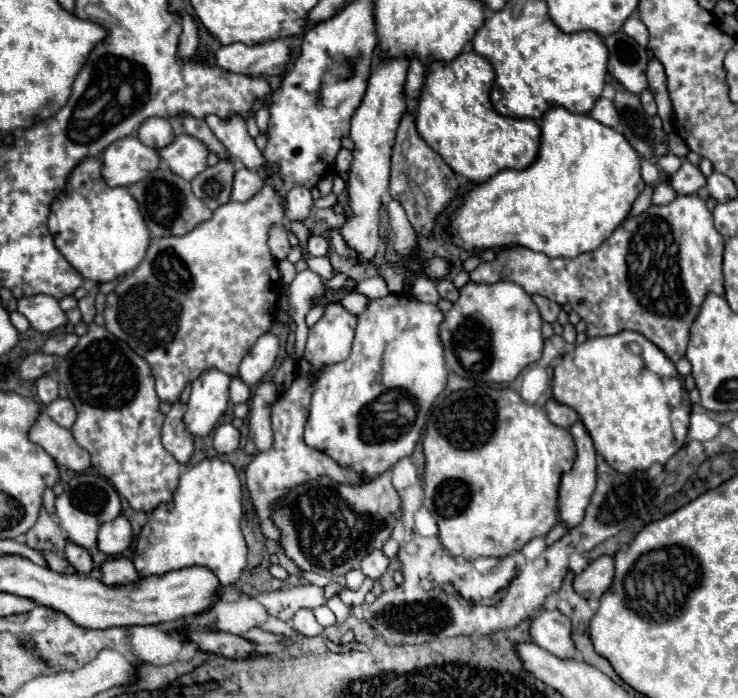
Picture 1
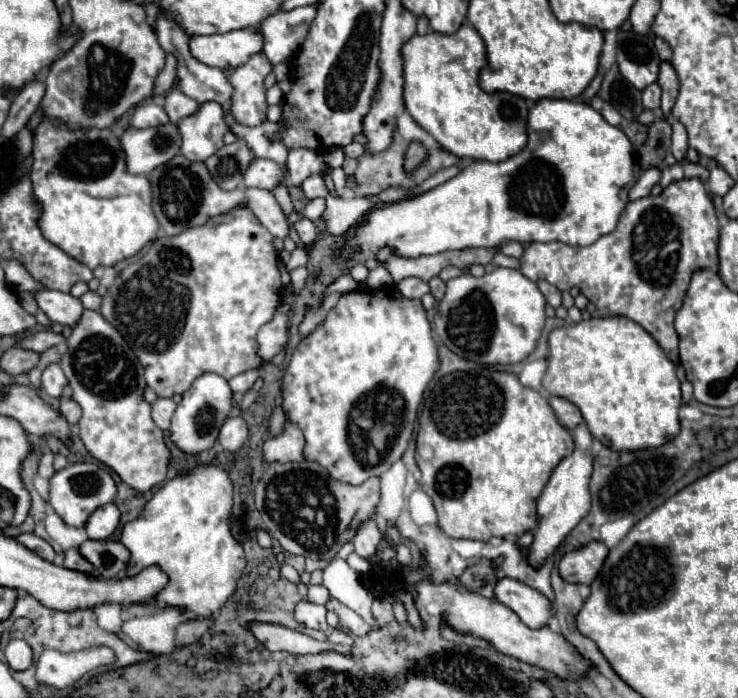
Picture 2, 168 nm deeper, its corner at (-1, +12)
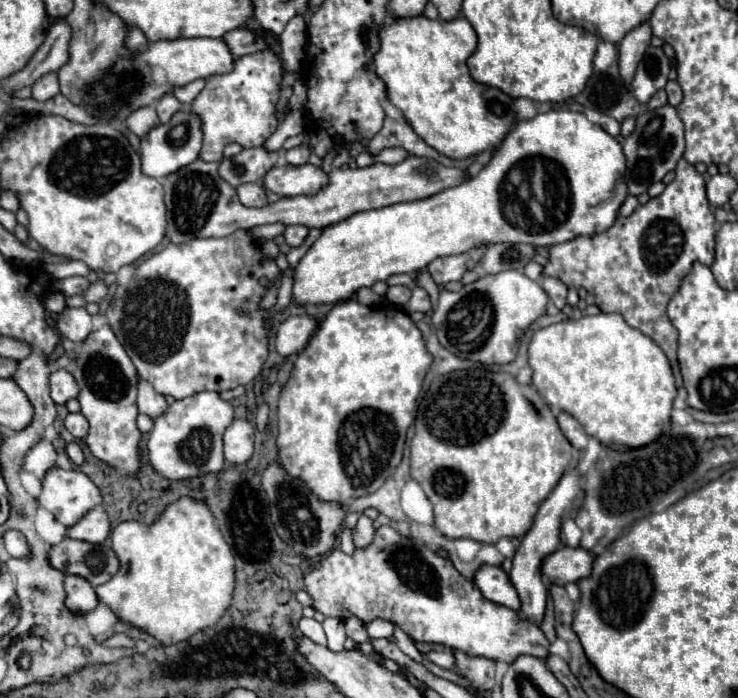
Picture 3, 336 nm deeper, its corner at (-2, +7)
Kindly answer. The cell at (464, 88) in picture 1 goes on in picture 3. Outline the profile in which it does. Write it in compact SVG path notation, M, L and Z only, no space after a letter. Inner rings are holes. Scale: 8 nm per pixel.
M425 15L417 17L387 17L387 23L379 29L379 51L373 55L375 71L387 87L387 99L405 115L411 129L439 153L465 159L479 155L489 147L495 147L503 141L507 131L515 125L515 105L513 99L501 89L481 85L473 81L467 69L467 57L477 47L477 35L465 17L455 17L451 21L427 19Z

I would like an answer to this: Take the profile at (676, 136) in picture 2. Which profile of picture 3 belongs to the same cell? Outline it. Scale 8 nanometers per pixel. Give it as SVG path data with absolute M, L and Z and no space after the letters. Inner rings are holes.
M685 159L675 169L675 179L665 191L639 205L629 217L617 221L593 237L575 237L551 247L543 277L557 277L567 287L585 287L595 295L603 313L619 313L625 321L651 337L667 355L677 387L683 379L677 365L677 329L667 317L667 303L679 289L683 277L695 261L713 263L715 255L715 217L705 197L703 175Z

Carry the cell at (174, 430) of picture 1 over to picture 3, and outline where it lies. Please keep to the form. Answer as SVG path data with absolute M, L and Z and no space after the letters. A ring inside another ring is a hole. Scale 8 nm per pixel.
M139 379L139 385L137 385L137 407L139 407L139 413L145 413L151 419L155 419L167 409L167 401L147 381Z

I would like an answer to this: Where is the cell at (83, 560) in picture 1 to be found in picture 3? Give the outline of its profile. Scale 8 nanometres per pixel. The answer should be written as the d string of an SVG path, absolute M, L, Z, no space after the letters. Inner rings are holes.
M67 575L65 577L65 607L77 615L85 615L87 611L93 611L97 607L99 599L83 577Z

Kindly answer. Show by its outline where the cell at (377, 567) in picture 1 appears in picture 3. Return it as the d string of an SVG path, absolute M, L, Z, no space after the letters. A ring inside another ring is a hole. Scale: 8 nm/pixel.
M365 515L359 517L355 529L353 529L353 543L357 547L367 547L371 541L373 541L373 535L375 535L375 527L373 527L373 521Z

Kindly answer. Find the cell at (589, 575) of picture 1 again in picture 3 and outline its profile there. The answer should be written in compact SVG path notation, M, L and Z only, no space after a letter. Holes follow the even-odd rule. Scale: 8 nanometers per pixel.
M559 547L551 555L543 557L541 573L553 583L553 585L567 585L575 583L591 573L593 555L581 547Z

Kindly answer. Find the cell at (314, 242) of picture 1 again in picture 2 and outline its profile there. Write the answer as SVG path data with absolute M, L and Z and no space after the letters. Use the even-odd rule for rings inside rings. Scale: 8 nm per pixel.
M308 218L298 220L298 222L294 224L294 228L296 228L296 232L298 232L302 244L310 246L310 244L316 242L316 226L314 226L314 222L310 222Z

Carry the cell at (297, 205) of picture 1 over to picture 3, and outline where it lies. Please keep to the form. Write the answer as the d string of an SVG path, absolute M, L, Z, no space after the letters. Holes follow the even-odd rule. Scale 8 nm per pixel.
M297 145L297 147L289 149L285 157L287 157L287 161L289 161L291 165L305 165L305 163L309 161L309 155L311 155L309 145Z

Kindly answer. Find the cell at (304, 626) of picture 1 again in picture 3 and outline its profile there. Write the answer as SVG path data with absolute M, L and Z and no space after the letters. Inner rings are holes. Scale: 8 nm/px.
M301 619L301 621L299 621L299 629L301 629L301 633L303 633L307 639L311 639L313 643L317 643L317 645L325 645L325 643L327 643L325 633L323 633L323 625L317 623L315 619Z

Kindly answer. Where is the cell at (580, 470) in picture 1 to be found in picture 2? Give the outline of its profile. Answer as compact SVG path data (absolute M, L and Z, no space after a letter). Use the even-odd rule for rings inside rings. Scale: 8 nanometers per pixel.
M578 424L574 430L574 442L576 448L570 456L566 456L556 470L552 472L542 496L538 498L538 514L540 524L534 530L534 542L528 548L528 560L532 566L540 566L556 548L558 544L572 532L572 528L588 514L590 508L590 476L592 476L592 434L588 432L586 424Z

